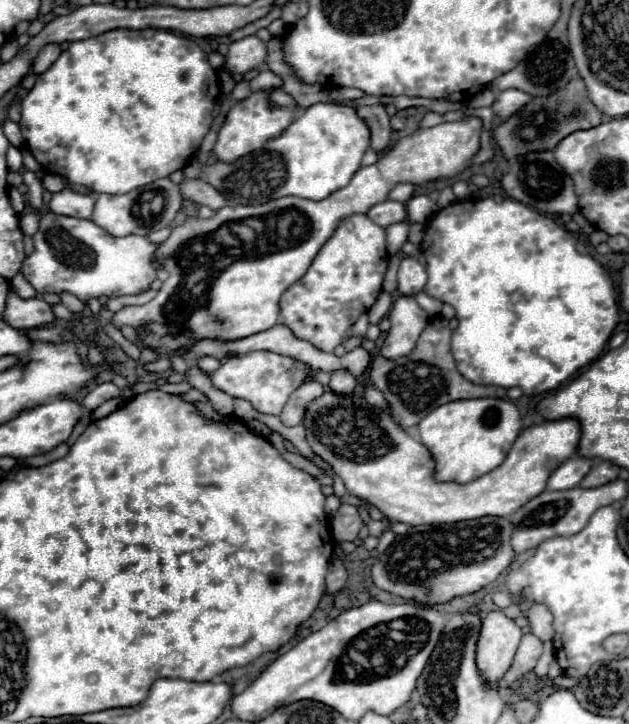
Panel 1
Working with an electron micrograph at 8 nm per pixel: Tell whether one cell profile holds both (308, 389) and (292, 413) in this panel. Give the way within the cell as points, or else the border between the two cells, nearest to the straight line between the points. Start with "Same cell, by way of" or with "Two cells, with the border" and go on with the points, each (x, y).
Same cell, by way of (300, 402)

